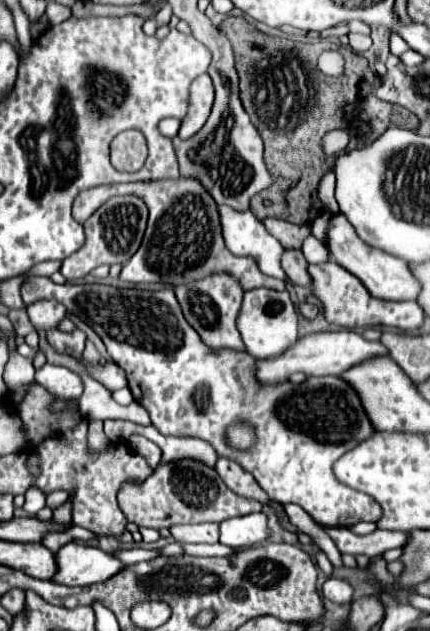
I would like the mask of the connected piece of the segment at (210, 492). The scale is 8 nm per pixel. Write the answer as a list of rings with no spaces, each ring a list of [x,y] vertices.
[[[193,460],[159,462],[157,470],[143,482],[125,482],[119,490],[119,506],[129,522],[149,528],[171,528],[173,524],[187,522],[221,522],[233,516],[245,516],[251,512],[261,512],[263,504],[253,498],[243,498],[233,494],[225,482],[219,478],[217,470]]]

